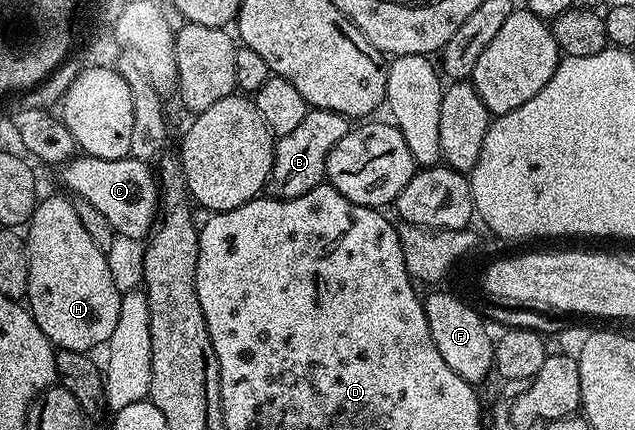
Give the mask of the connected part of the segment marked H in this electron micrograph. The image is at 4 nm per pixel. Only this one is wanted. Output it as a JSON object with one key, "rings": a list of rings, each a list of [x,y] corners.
{"rings":[[[50,196],[47,200],[46,197],[39,199],[34,205],[34,213],[30,215],[25,225],[28,290],[24,300],[36,326],[40,326],[40,330],[49,338],[55,349],[89,353],[97,344],[105,345],[110,339],[110,335],[116,328],[117,315],[120,314],[123,293],[118,290],[116,282],[113,281],[106,261],[106,253],[100,250],[100,246],[96,246],[96,242],[92,242],[88,230],[84,230],[84,225],[80,222],[80,214],[76,214],[74,209],[73,199],[62,196]]]}

